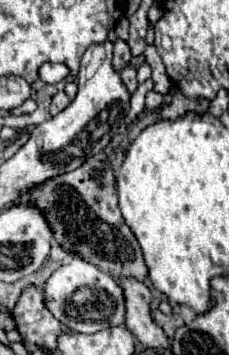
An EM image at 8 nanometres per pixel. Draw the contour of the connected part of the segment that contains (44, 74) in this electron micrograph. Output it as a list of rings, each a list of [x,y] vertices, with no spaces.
[[[45,62],[39,70],[39,80],[43,80],[45,84],[59,84],[69,76],[69,70],[63,64],[53,64],[53,62]]]

